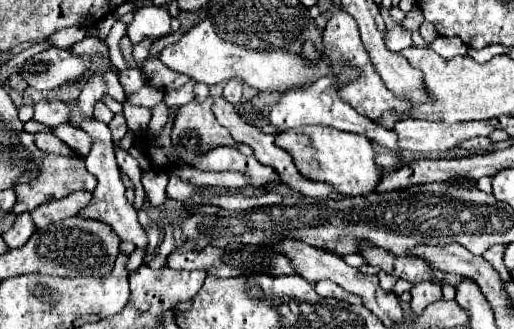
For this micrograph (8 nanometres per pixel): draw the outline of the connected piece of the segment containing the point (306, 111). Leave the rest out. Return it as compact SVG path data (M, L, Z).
M318 78L312 86L306 88L298 88L298 90L288 90L282 94L282 100L274 106L274 110L270 112L270 124L276 126L278 130L288 130L288 128L298 128L298 126L306 126L306 124L322 124L322 126L332 126L336 130L346 130L346 132L354 132L354 134L362 134L368 140L378 142L380 146L386 146L394 152L398 150L396 144L396 134L392 130L386 130L380 124L374 124L372 120L360 116L356 110L352 110L350 104L342 102L338 98L338 90L332 88L332 78Z

